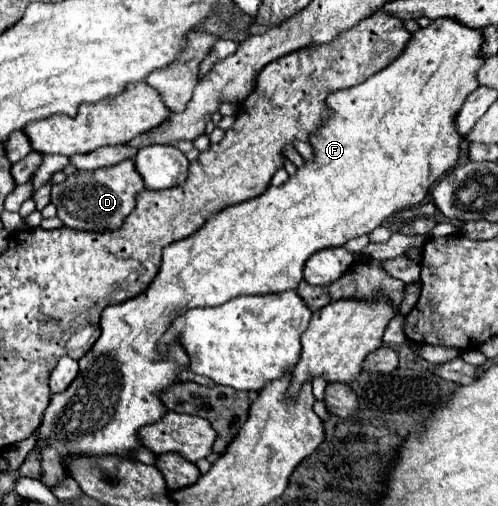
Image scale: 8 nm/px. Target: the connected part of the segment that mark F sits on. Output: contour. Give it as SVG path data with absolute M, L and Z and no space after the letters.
M446 18L434 20L428 28L414 32L402 56L390 66L358 86L328 96L332 116L324 122L320 132L312 136L314 160L298 168L294 178L288 178L280 188L270 186L254 200L222 210L220 216L212 216L192 236L164 248L162 266L152 286L144 294L124 304L108 306L102 312L102 334L80 360L80 374L64 392L52 396L38 434L38 442L44 442L40 450L40 482L44 486L54 490L68 476L68 458L120 456L130 460L132 450L144 448L140 428L168 414L160 396L172 388L172 384L180 382L178 374L188 372L188 354L178 340L168 346L166 356L160 354L156 346L176 316L182 316L188 308L224 304L234 296L262 296L296 290L304 278L304 264L314 252L344 246L352 238L370 234L386 218L404 208L418 206L426 198L430 186L456 166L462 138L454 130L454 118L466 96L478 88L476 72L482 66L478 60L480 44L480 30L466 28Z

